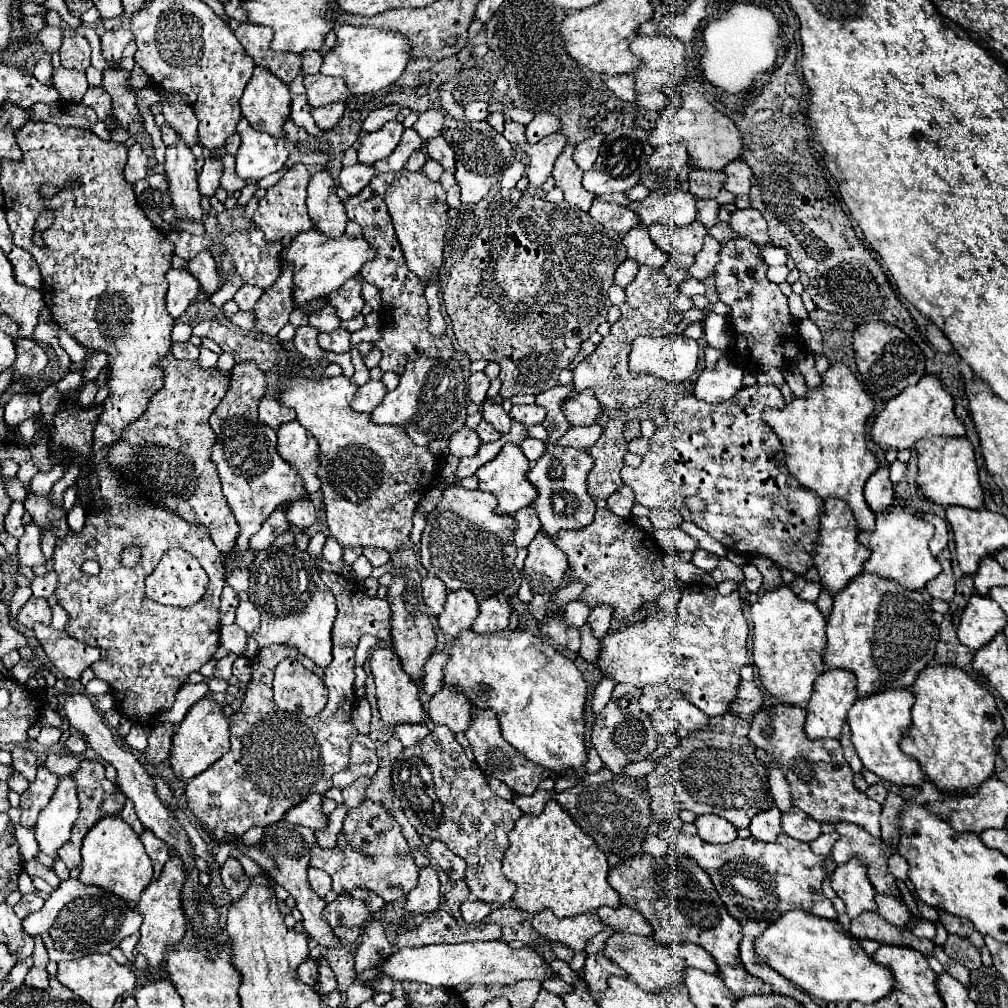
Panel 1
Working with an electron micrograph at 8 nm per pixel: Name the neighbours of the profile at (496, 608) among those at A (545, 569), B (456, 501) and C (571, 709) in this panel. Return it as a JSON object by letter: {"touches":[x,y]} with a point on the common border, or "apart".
{"A":"apart","B":{"touches":[496,597]},"C":{"touches":[488,632]}}

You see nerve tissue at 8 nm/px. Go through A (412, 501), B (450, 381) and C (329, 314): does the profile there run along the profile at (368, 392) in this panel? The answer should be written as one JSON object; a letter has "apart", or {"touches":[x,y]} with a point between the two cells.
{"A":{"touches":[354,408]},"B":{"touches":[380,402]},"C":"apart"}

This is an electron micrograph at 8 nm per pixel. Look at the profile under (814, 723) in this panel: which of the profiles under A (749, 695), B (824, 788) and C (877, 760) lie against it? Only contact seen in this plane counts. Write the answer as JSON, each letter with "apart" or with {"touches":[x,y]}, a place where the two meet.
{"A":"apart","B":{"touches":[813,738]},"C":{"touches":[849,709]}}

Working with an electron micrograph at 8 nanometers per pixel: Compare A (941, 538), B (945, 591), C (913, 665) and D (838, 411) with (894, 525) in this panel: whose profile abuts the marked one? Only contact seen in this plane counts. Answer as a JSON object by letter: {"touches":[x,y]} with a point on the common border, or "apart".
{"A":{"touches":[932,536]},"B":{"touches":[937,575]},"C":{"touches":[892,579]},"D":{"touches":[873,527]}}

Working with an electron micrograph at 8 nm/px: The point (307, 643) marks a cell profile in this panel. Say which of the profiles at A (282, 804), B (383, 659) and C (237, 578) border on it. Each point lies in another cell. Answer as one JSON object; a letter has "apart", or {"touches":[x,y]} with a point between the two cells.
{"A":{"touches":[336,613]},"B":"apart","C":{"touches":[249,579]}}

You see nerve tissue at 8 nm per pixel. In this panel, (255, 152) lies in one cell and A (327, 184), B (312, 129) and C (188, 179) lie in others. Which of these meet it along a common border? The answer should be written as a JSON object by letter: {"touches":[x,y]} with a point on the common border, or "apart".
{"A":"apart","B":"apart","C":"apart"}

